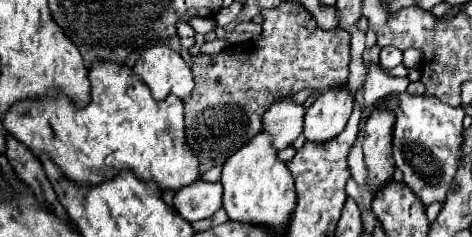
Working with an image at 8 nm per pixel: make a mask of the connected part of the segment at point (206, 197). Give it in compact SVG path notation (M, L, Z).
M196 181L174 195L174 207L186 221L198 221L214 215L222 207L222 183Z

